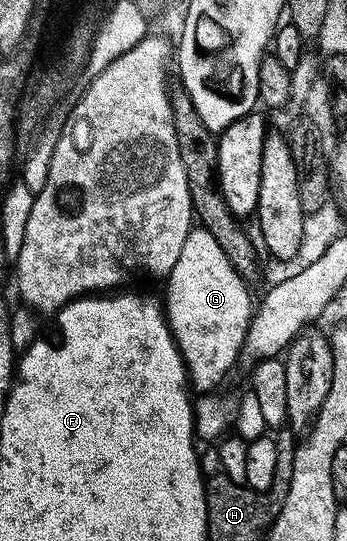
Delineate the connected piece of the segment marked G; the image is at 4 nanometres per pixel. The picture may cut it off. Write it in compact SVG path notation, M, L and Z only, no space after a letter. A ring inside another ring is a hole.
M192 228L185 244L181 247L181 257L173 264L171 273L165 279L167 285L167 302L165 298L165 313L175 343L183 353L183 362L187 366L187 376L190 385L199 392L211 392L222 384L227 373L236 369L239 353L247 335L253 313L253 298L248 283L244 282L238 272L229 262L229 256L221 252L221 244L213 240L213 232L202 228Z

